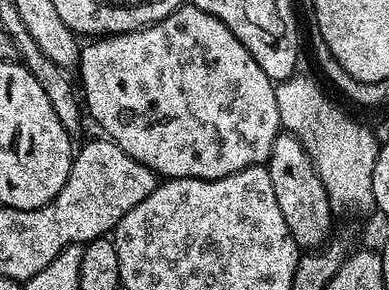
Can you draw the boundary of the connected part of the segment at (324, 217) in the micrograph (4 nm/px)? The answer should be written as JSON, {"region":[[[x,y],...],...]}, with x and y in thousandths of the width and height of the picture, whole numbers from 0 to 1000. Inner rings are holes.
{"region":[[[715,459],[707,500],[697,500],[686,572],[697,597],[697,638],[707,648],[707,683],[717,693],[717,721],[728,721],[728,762],[738,762],[748,817],[758,817],[763,848],[776,859],[823,855],[848,821],[846,793],[856,783],[861,731],[846,703],[841,652],[830,652],[830,624],[820,624],[820,597],[810,597],[810,569],[789,514],[779,514],[758,469]]]}

